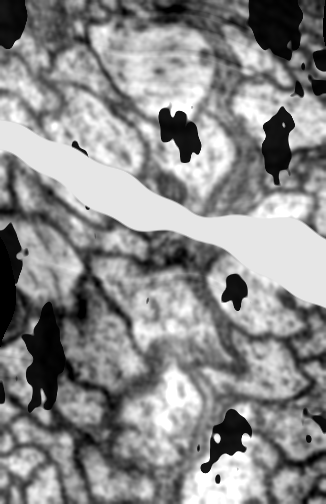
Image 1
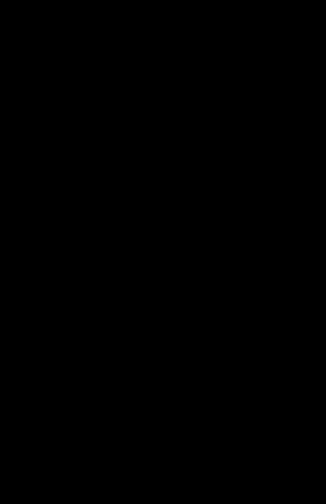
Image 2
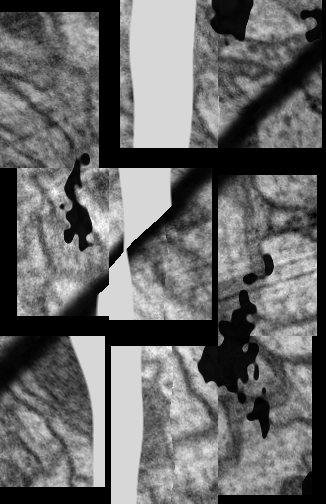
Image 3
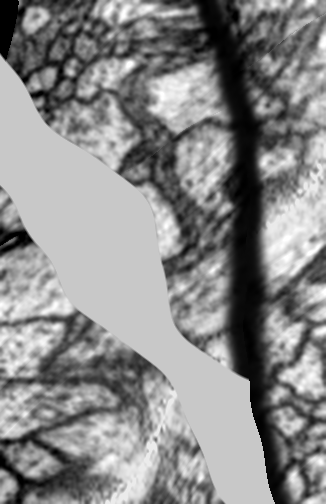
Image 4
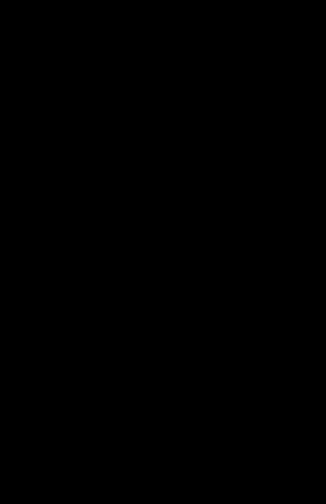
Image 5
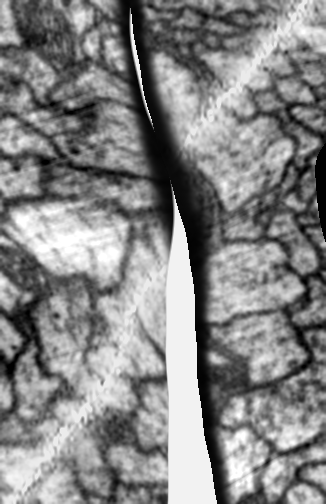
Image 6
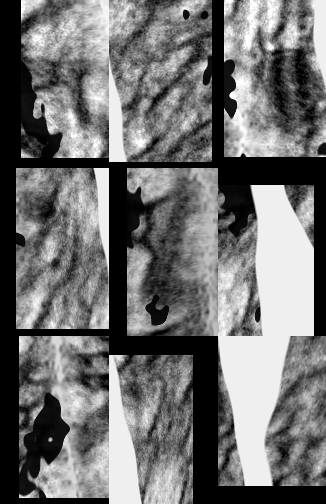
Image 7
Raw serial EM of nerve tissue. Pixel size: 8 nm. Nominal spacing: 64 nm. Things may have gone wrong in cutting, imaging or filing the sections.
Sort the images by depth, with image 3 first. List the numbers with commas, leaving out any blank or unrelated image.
3, 7, 4, 6, 1

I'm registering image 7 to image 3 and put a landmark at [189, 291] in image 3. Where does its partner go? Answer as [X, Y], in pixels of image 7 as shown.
[24, 280]

